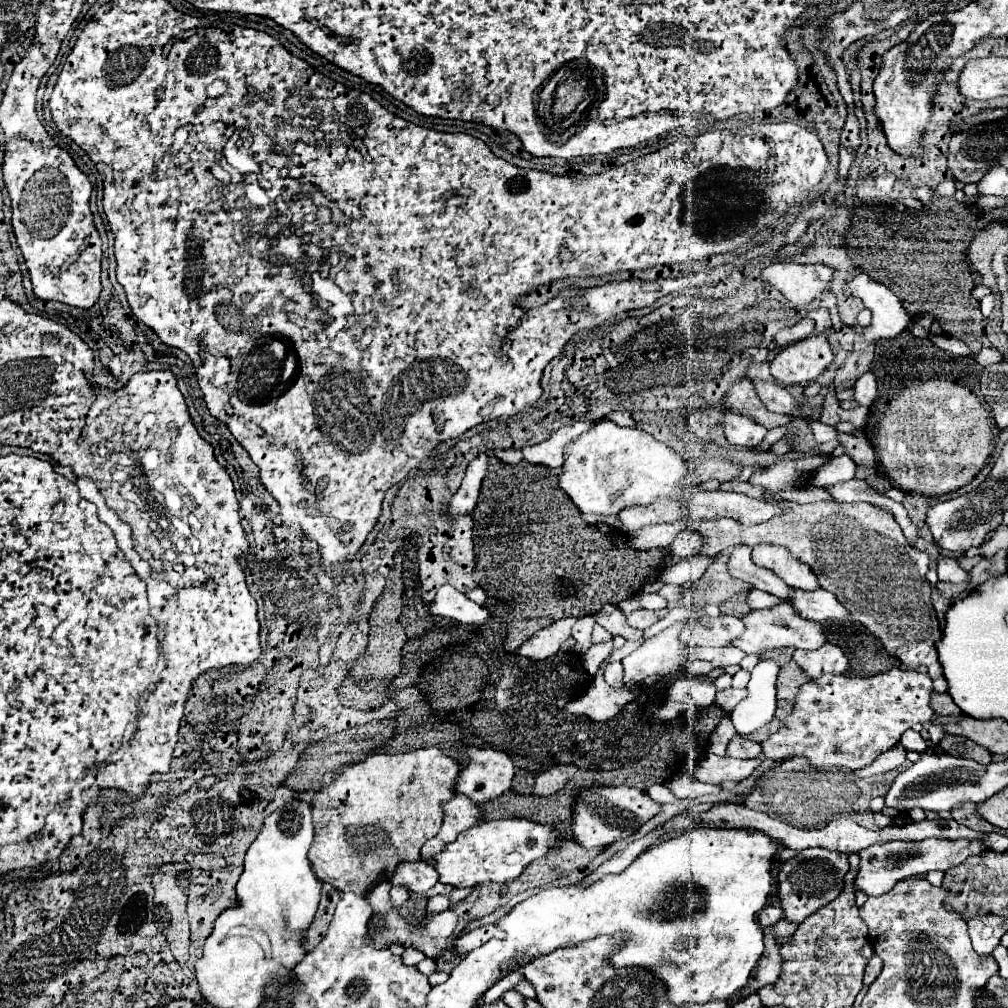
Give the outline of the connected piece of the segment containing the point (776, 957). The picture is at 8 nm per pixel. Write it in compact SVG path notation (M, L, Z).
M767 930L765 932L765 952L763 952L763 958L753 974L753 984L747 984L745 988L739 990L739 998L737 1000L745 1000L749 994L761 990L763 986L769 986L769 984L775 984L775 980L779 978L779 972L781 972L781 964L783 964L783 958L779 954L779 948L781 948L781 942L777 940L777 936Z

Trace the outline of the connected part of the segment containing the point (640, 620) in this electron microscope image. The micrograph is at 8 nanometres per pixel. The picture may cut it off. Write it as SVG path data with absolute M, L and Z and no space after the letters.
M641 609L639 612L632 612L626 615L626 620L633 628L645 630L647 626L651 626L651 624L657 622L657 616L655 616L655 612L651 612L651 610Z

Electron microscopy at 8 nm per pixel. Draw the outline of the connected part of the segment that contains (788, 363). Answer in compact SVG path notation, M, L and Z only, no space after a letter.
M811 334L805 340L785 346L771 362L771 376L781 384L807 384L833 362L825 334Z

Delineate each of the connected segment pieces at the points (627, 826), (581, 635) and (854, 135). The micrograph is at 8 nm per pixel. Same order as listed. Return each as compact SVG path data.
M595 784L583 788L573 802L573 822L571 822L571 838L585 850L595 846L609 846L621 838L631 836L639 830L647 820L661 812L661 804L653 802L645 792L629 786L603 786Z
M583 616L577 620L573 626L573 638L575 638L575 654L585 654L591 648L591 632L593 632L593 622L591 616Z
M853 106L849 110L849 124L843 124L843 130L849 132L849 142L853 142L853 146L859 146L859 122L853 114Z

